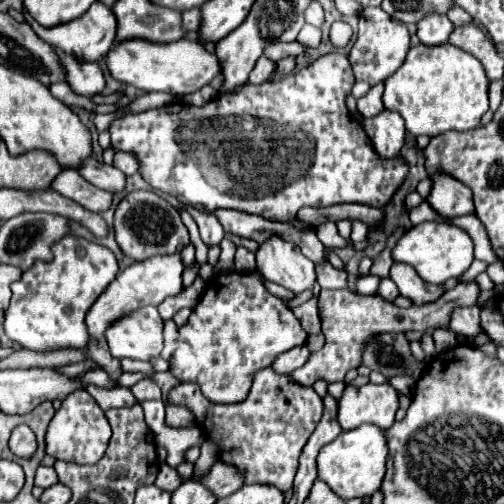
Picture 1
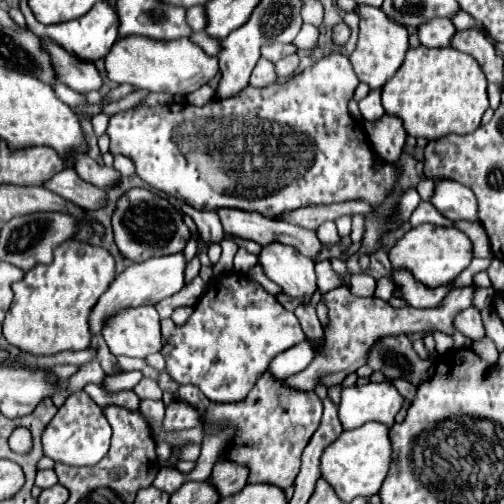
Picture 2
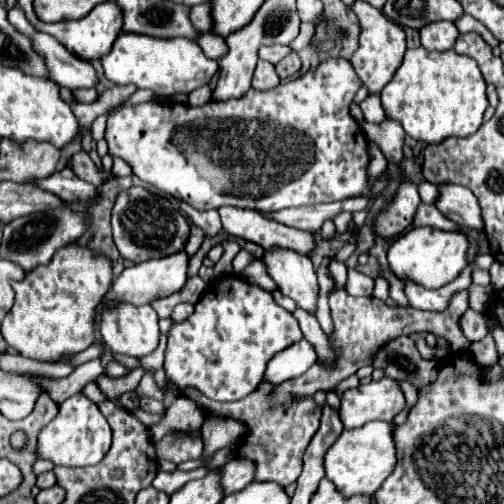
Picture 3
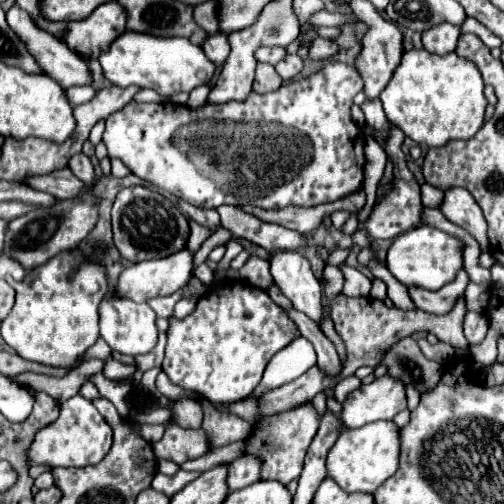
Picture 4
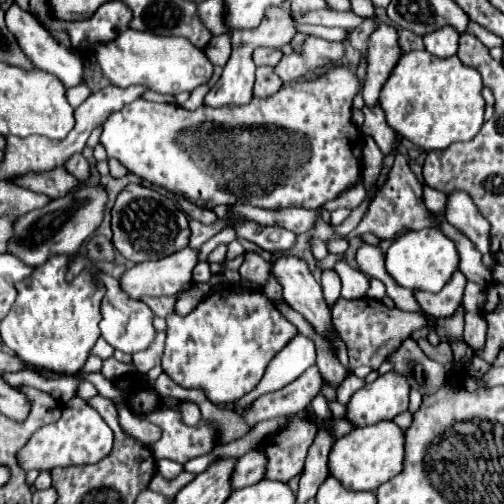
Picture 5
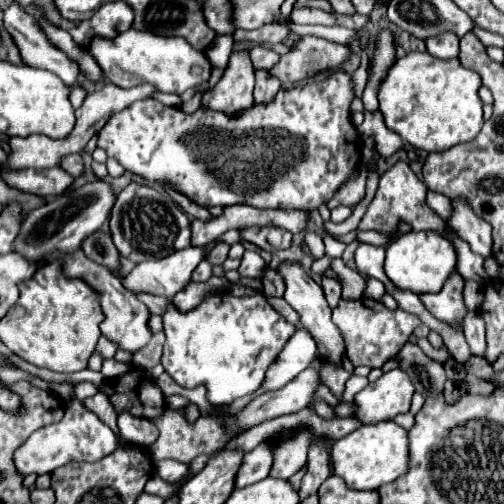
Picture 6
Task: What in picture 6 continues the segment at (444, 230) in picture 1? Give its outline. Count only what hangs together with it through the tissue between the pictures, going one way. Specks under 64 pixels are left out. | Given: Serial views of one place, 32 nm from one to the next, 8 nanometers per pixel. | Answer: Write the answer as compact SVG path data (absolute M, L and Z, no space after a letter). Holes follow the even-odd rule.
M424 230L424 232L408 232L394 238L392 244L386 248L384 270L398 288L422 294L422 292L440 292L444 282L456 270L456 262L458 256L454 244L434 230Z

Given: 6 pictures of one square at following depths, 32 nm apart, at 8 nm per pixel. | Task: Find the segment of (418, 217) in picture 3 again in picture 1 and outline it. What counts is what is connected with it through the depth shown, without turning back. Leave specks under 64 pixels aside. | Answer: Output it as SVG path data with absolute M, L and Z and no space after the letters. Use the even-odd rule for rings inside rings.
M426 201L411 211L411 222L413 226L425 221L444 222L446 220L446 218L436 213Z

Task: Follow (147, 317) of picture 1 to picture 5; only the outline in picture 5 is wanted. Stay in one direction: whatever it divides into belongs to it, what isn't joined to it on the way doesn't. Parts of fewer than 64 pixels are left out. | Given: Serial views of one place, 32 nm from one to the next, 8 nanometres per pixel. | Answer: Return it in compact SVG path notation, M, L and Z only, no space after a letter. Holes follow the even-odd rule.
M102 274L102 282L106 284L106 296L102 298L102 308L100 308L100 314L102 314L102 320L100 320L102 338L114 350L120 350L120 352L126 352L126 354L136 354L136 352L148 350L152 346L154 338L156 338L156 328L152 326L154 312L144 302L138 302L138 300L132 300L130 296L126 296L120 290L116 278L110 278L110 276Z

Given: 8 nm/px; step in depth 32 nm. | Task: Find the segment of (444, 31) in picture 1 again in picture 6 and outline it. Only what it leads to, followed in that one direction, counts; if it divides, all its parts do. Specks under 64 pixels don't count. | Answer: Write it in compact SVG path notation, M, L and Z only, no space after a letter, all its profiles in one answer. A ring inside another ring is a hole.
M442 32L440 36L428 38L426 48L436 58L442 58L442 60L456 58L458 56L458 36L454 32Z

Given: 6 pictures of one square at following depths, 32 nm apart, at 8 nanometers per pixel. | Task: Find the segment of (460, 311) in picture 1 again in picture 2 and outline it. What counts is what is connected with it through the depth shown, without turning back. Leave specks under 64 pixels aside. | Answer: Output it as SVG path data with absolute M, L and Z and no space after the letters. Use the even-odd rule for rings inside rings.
M470 306L464 312L458 312L456 314L456 330L462 332L470 340L484 338L486 334L484 334L484 326L482 326L482 320L480 320L480 310Z

